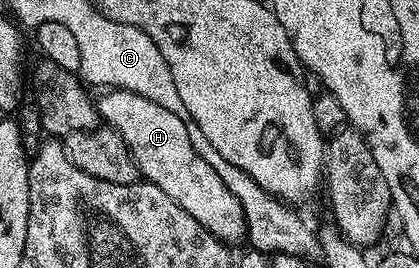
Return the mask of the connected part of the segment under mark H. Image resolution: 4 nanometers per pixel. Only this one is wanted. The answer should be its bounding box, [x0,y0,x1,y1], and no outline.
[96,89,246,245]

